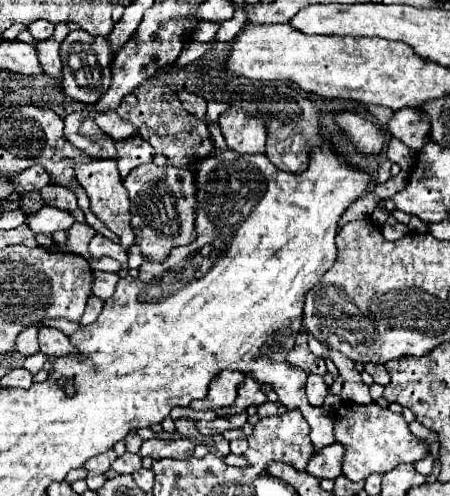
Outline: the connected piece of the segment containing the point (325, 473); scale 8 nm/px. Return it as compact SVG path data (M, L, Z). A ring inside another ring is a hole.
M331 444L325 446L323 450L315 452L313 458L307 464L307 472L313 474L315 478L323 480L323 478L337 478L341 474L341 462L345 456L345 448L341 444Z

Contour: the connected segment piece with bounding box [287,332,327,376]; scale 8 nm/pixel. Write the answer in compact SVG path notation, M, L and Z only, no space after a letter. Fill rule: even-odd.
M301 332L297 336L297 342L293 346L293 350L287 354L287 360L307 372L315 372L315 374L325 374L327 372L327 366L325 366L325 360L323 358L317 358L315 354L311 354L311 350L307 348L307 334Z

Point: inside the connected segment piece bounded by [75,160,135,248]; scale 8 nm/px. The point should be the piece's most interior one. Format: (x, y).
(100, 179)

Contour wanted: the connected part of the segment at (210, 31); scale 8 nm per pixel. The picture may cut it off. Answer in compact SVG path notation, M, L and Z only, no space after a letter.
M202 21L193 32L193 40L201 43L211 41L216 35L220 24L211 21Z

